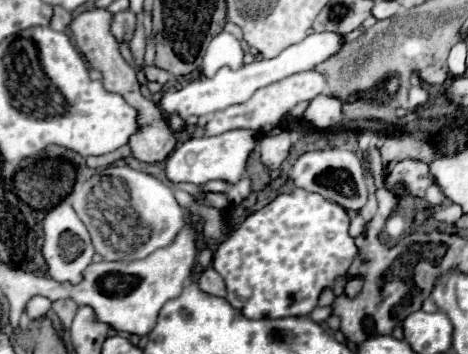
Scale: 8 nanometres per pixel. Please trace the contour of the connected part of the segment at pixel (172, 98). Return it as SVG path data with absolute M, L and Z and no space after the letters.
M312 32L302 42L294 44L294 46L288 46L286 50L282 50L282 54L278 54L274 58L254 60L250 64L244 64L238 70L222 68L214 78L192 80L192 82L184 84L178 90L164 90L160 108L166 114L178 112L182 118L188 118L192 114L194 116L204 116L204 114L212 114L212 112L218 112L218 110L226 110L232 104L246 102L250 98L250 94L254 94L260 88L266 88L266 86L270 86L270 84L286 78L286 76L308 72L308 70L316 68L326 58L334 56L340 50L340 46L342 46L342 34L334 34L334 32Z

